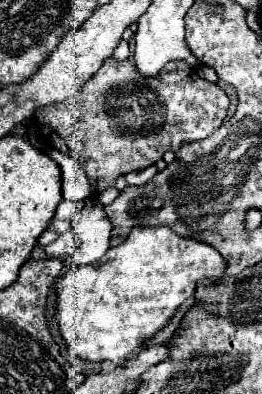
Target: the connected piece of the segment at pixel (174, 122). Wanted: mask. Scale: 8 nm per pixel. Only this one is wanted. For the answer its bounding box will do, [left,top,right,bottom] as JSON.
[34,58,230,192]

